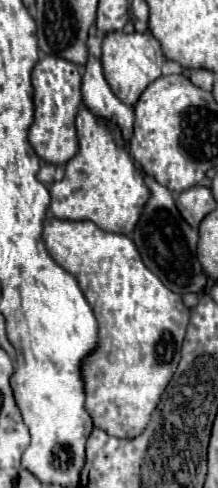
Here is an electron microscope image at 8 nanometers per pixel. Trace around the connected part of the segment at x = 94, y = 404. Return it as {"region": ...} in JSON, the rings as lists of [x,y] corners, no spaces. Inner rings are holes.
{"region":[[[50,219],[44,223],[42,239],[52,259],[72,273],[80,283],[80,289],[90,303],[98,321],[100,345],[84,357],[84,393],[86,409],[94,421],[94,427],[102,427],[108,435],[120,439],[138,437],[150,423],[150,415],[156,409],[168,381],[172,379],[178,361],[184,333],[188,327],[190,309],[182,303],[182,297],[162,285],[162,281],[142,263],[138,249],[126,235],[102,231],[92,221],[64,221]]]}

